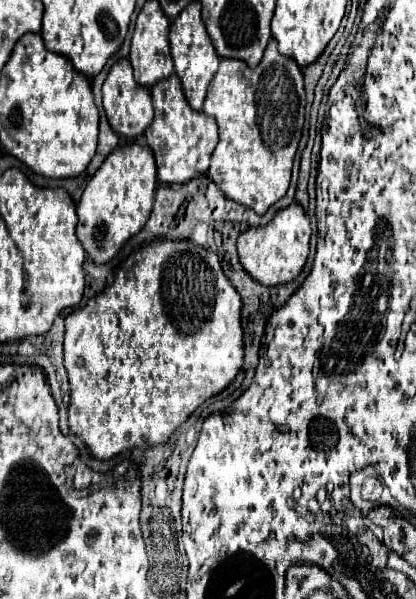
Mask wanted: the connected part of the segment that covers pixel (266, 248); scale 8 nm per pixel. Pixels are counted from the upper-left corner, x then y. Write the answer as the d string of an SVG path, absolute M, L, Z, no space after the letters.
M294 202L288 208L280 210L272 222L266 226L248 228L238 236L238 256L244 270L264 286L278 286L294 280L308 258L308 242L310 242L310 222L306 218L304 208Z

